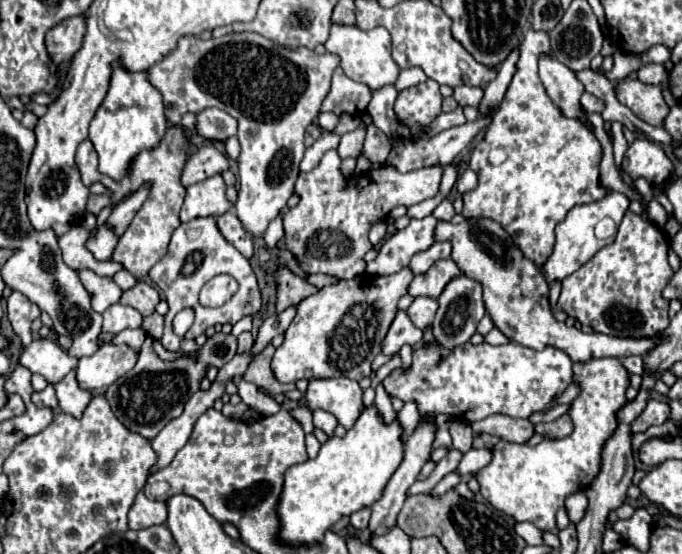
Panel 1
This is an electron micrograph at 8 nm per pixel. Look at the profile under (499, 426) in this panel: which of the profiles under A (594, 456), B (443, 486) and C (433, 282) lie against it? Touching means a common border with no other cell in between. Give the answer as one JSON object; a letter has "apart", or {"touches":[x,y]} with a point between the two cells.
{"A":{"touches":[513,442]},"B":"apart","C":"apart"}

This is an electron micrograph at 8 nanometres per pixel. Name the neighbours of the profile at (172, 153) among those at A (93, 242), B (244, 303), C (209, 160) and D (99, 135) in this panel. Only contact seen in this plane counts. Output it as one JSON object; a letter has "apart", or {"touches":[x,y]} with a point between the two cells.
{"A":{"touches":[114,249]},"B":{"touches":[167,249]},"C":{"touches":[181,171]},"D":{"touches":[131,162]}}

